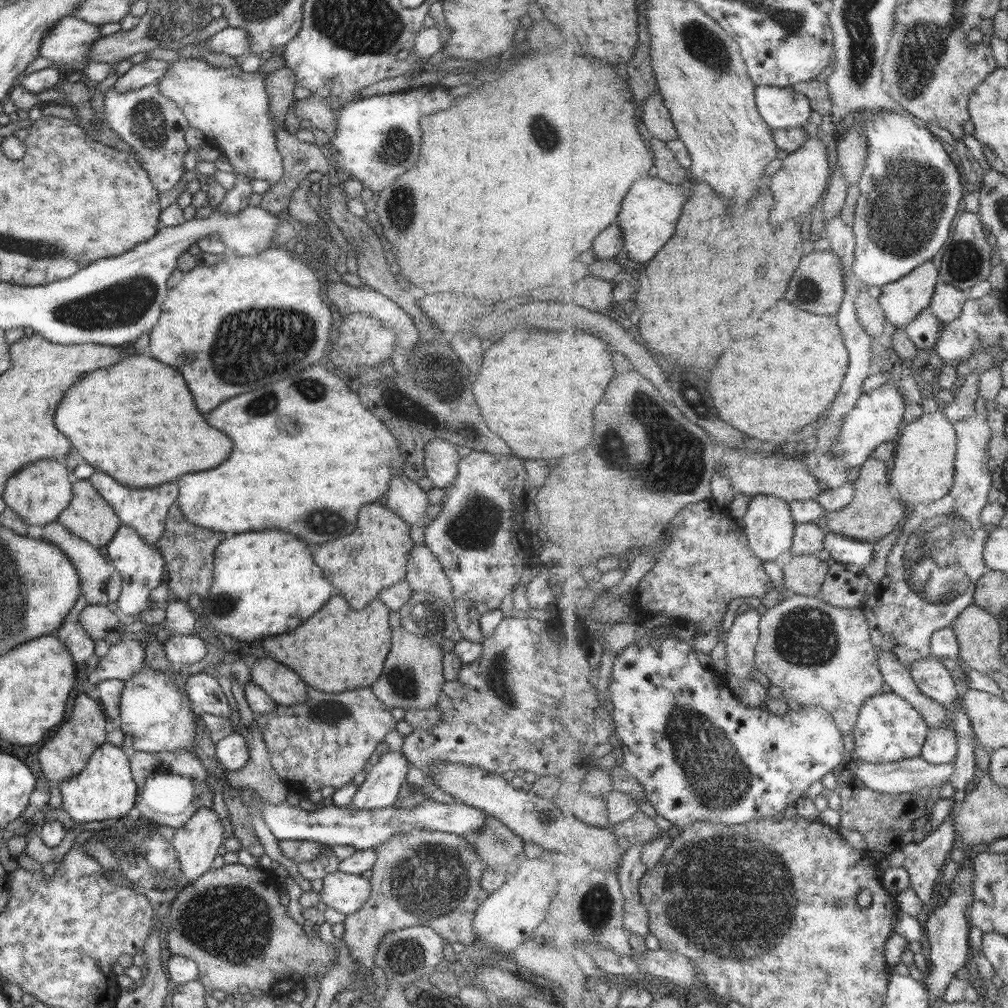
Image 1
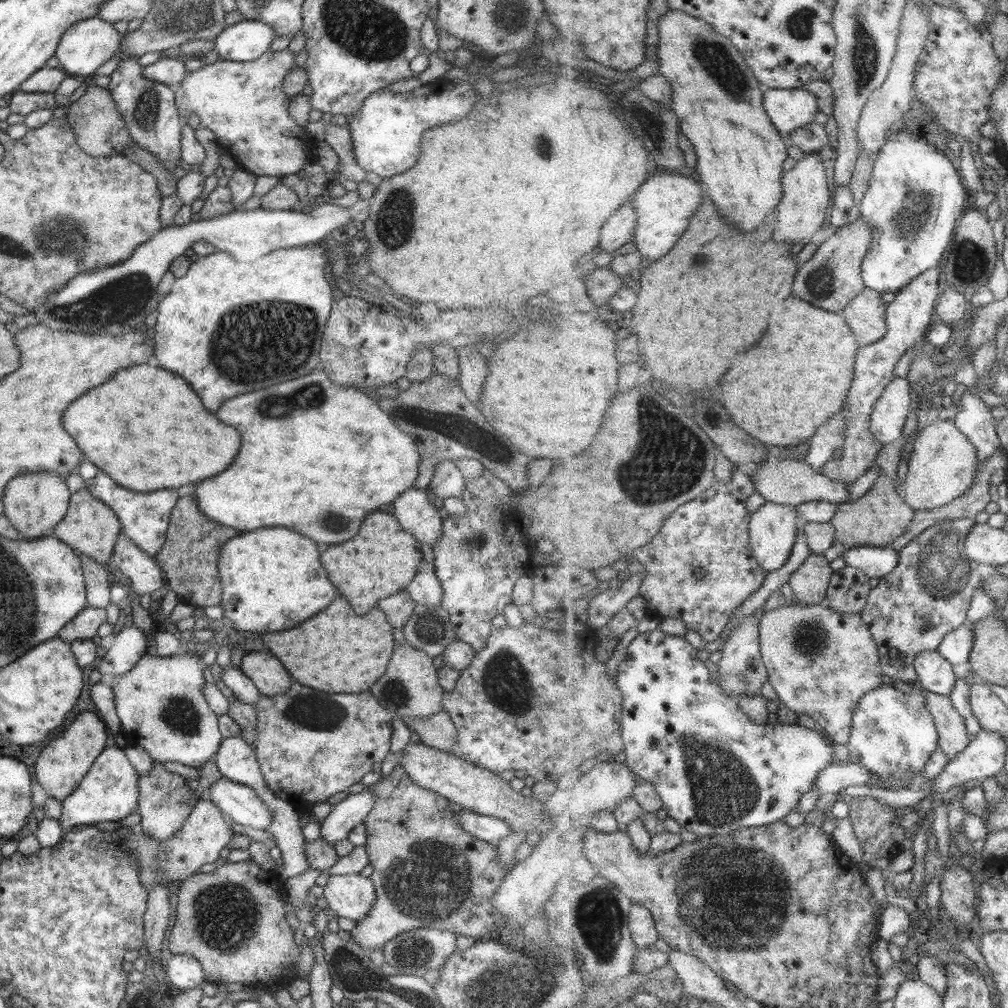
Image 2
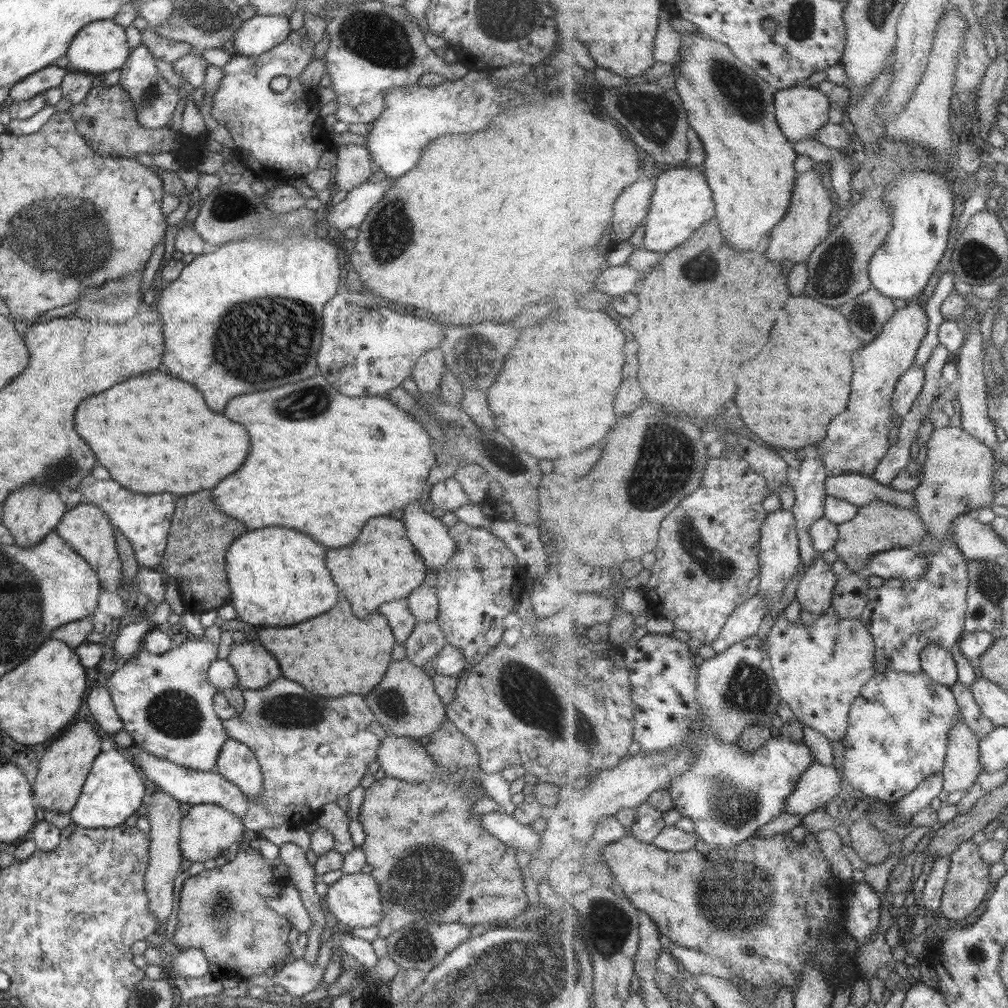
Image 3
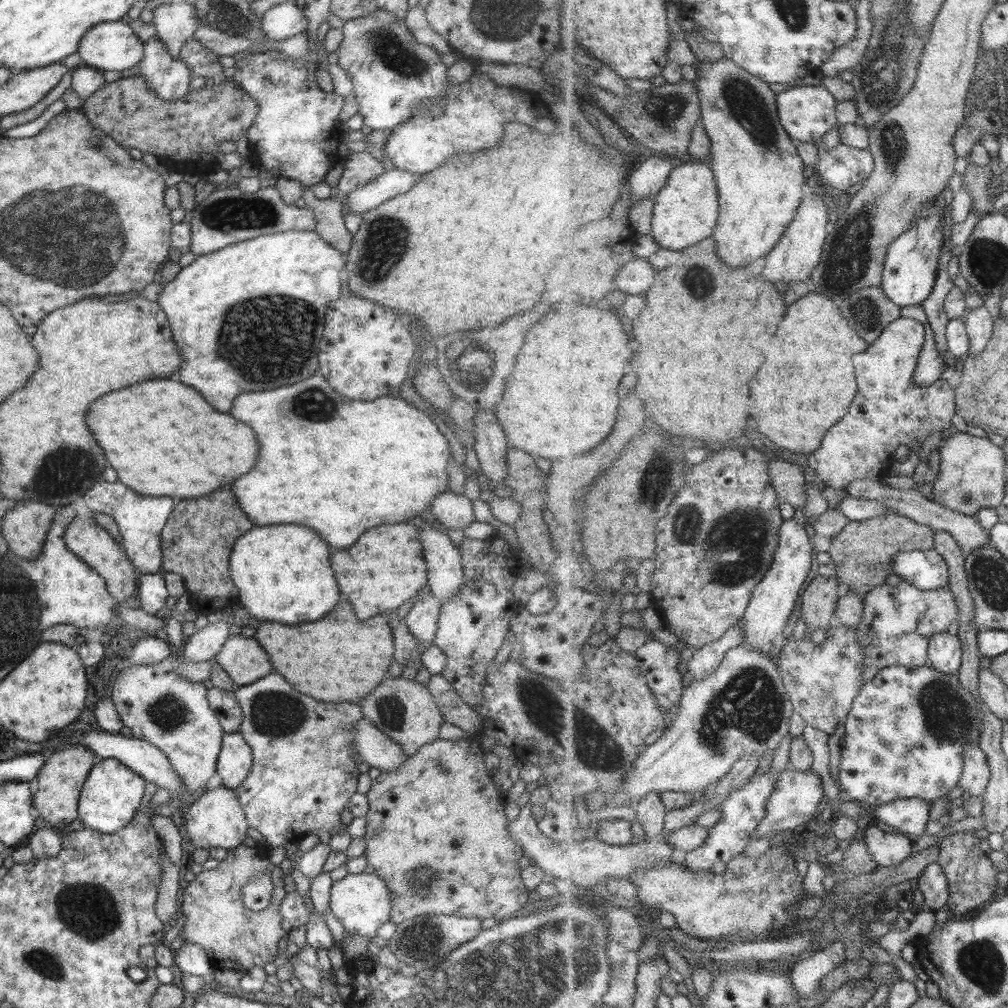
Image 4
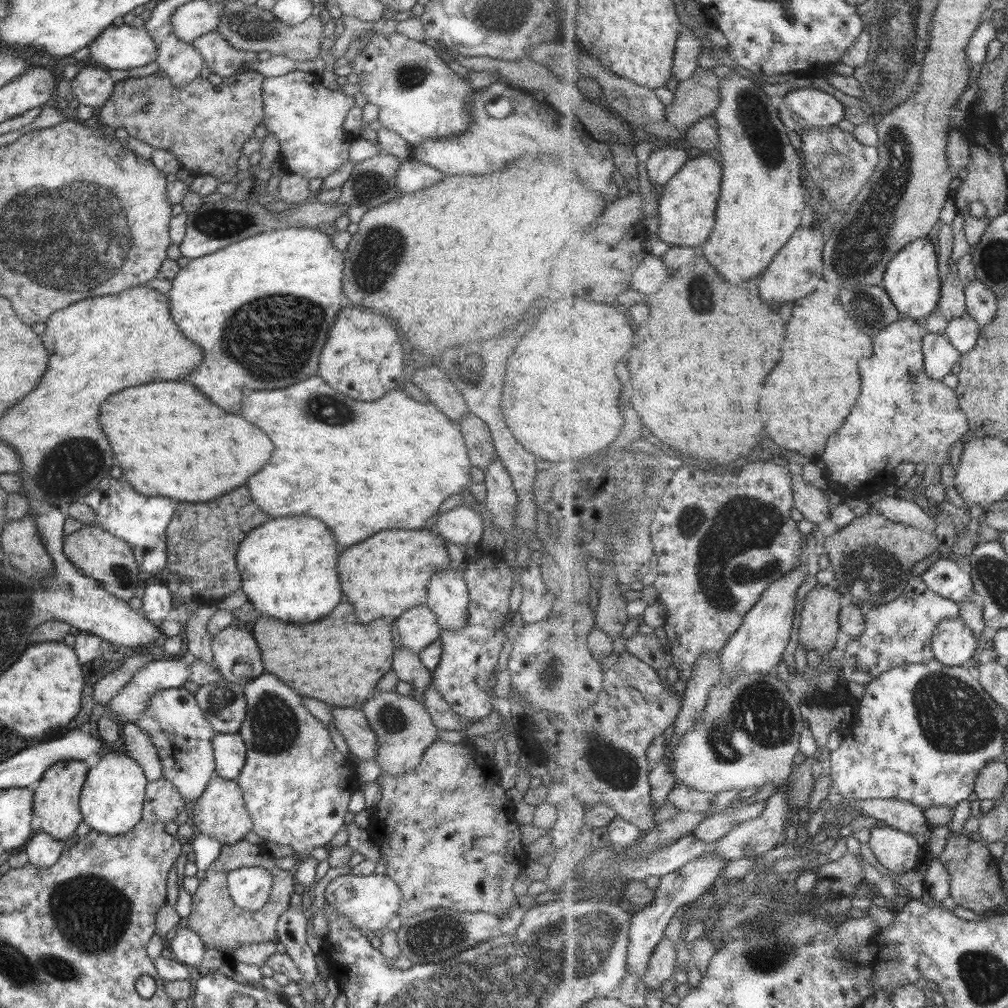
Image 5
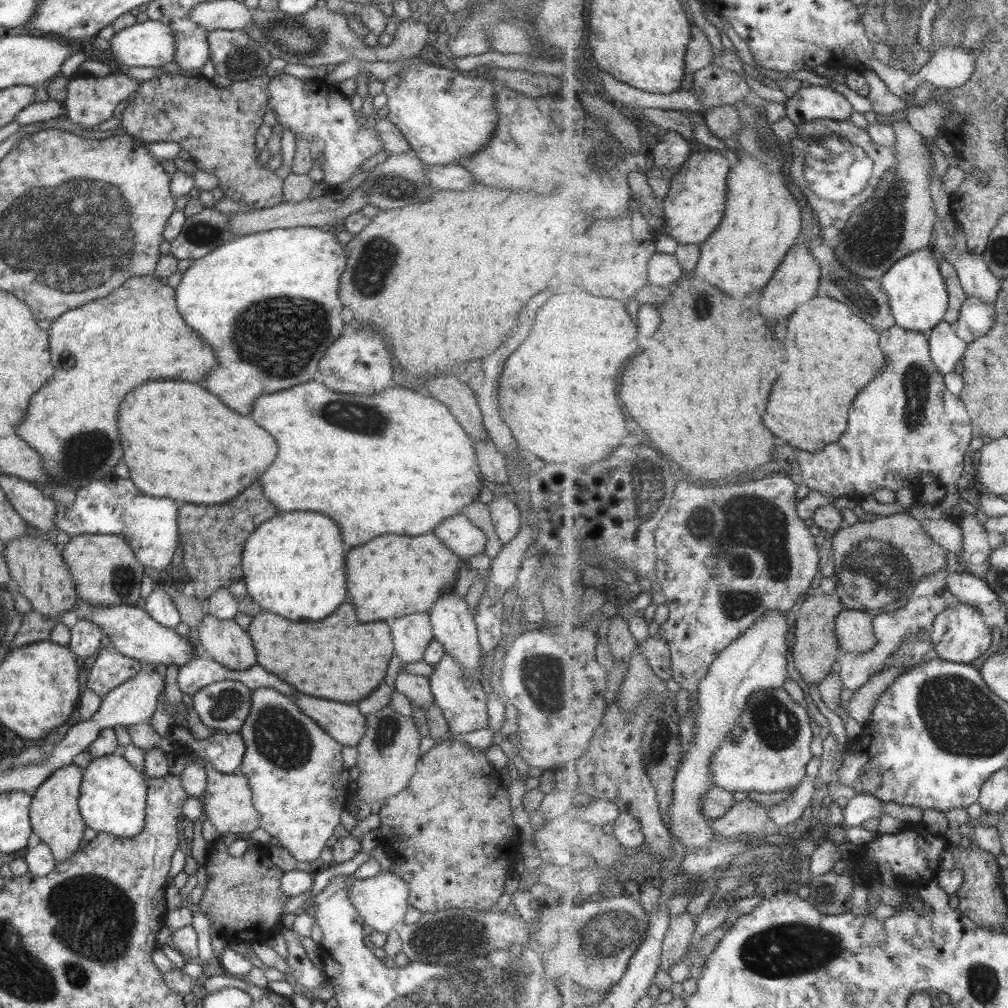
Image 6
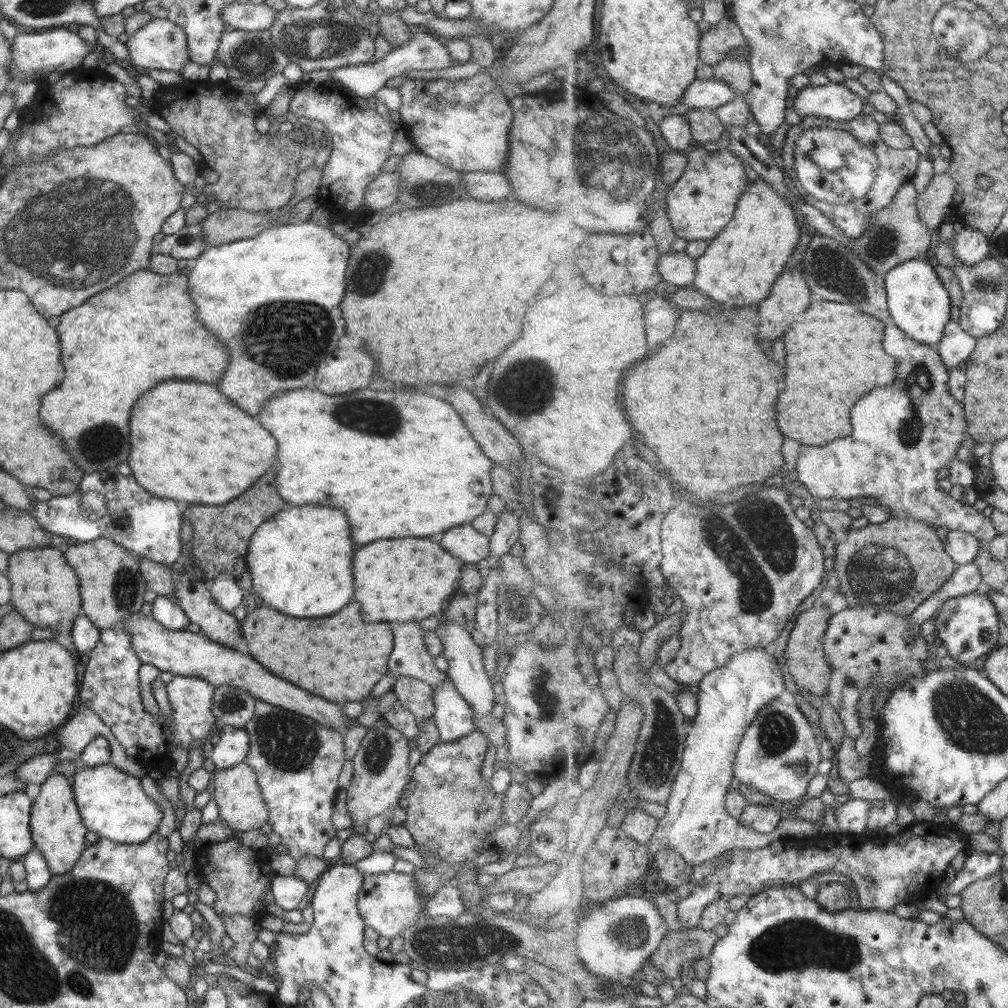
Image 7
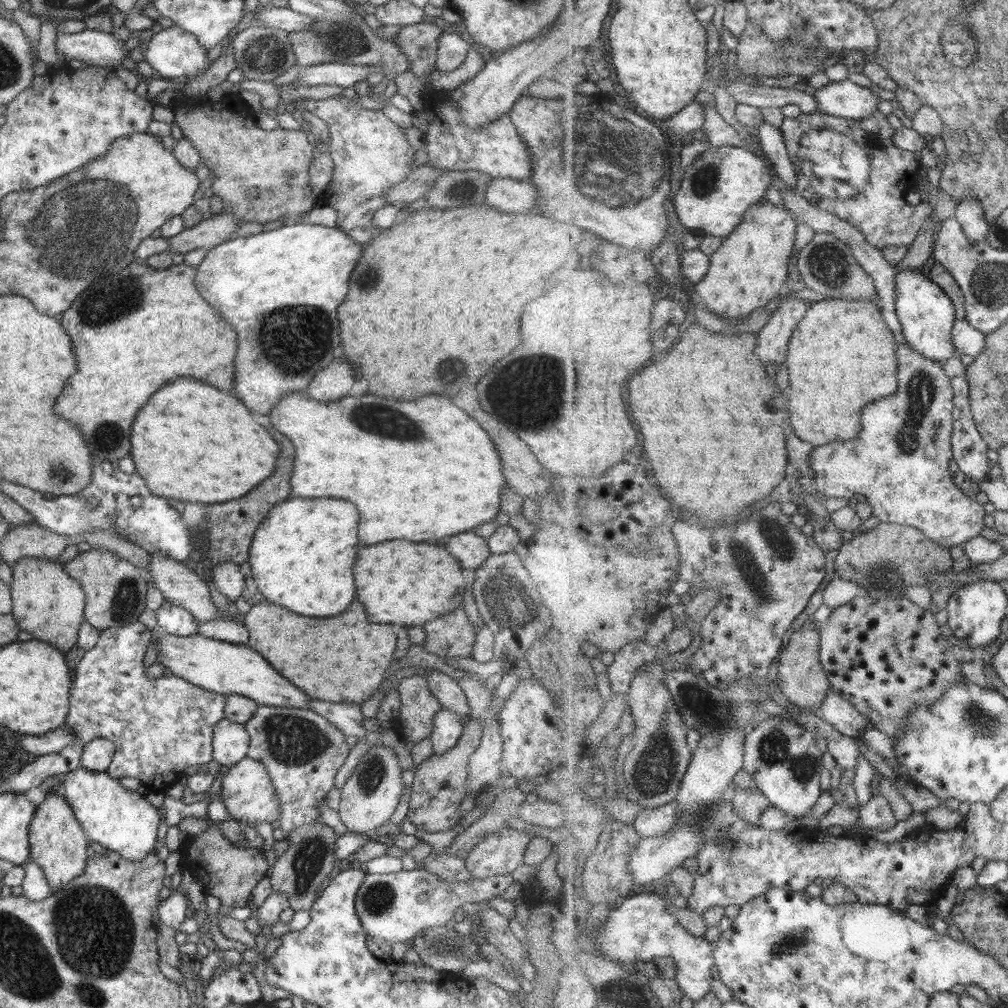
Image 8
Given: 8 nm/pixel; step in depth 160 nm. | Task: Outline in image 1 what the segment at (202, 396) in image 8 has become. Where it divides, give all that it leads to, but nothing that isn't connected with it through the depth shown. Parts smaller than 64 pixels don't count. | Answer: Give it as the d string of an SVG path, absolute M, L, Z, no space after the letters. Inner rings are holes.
M122 356L113 366L79 376L79 380L75 380L63 392L63 398L57 404L57 410L52 415L53 424L71 442L77 454L95 470L109 474L113 480L129 488L171 482L181 474L199 472L221 464L231 452L231 440L223 436L223 432L213 430L203 422L179 372L147 356Z

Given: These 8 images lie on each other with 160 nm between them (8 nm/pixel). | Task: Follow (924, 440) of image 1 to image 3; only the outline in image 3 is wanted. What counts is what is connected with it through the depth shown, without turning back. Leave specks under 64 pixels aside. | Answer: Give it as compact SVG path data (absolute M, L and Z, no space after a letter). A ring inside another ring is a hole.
M957 422L949 428L939 428L930 436L921 481L914 493L917 499L916 512L938 539L944 541L953 535L956 531L954 520L959 515L975 515L978 508L995 504L994 451L994 448L967 433ZM961 500L969 501L965 504Z

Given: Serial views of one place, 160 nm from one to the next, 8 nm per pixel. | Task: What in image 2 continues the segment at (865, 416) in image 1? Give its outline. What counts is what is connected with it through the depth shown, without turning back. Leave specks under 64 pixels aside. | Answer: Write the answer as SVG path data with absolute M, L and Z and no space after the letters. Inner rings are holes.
M895 377L883 391L871 414L871 431L884 444L900 444L903 428L911 414L912 384L907 377Z

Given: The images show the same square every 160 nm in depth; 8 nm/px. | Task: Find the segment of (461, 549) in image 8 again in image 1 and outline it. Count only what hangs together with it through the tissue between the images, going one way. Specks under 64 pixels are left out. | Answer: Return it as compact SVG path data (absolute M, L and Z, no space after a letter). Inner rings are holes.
M432 438L423 451L423 466L426 477L432 482L433 487L445 488L449 481L455 478L459 455L455 446L440 438Z

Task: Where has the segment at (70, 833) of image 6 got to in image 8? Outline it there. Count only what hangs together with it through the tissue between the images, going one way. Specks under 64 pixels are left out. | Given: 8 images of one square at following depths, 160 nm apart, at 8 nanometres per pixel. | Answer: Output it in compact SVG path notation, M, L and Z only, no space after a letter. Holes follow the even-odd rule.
M47 791L43 802L38 808L35 807L28 830L28 844L30 857L35 864L39 865L53 891L83 872L87 858L85 849L89 843L71 808L61 798L59 791Z

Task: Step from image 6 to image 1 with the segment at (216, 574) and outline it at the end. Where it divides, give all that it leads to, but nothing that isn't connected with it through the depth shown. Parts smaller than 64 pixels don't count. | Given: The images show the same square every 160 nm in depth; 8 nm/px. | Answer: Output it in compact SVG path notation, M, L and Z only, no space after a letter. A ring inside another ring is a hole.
M176 503L169 507L162 536L154 542L154 548L164 558L169 578L168 588L173 599L187 601L191 593L203 598L212 581L212 560L216 546L223 540L221 532L207 530L189 524Z

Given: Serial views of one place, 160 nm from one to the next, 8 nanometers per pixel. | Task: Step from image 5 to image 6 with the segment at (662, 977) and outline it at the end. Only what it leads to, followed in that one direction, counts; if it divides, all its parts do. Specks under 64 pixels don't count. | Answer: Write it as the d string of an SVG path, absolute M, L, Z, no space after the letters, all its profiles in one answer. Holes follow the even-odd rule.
M689 912L670 917L670 930L664 940L664 949L661 955L660 969L669 972L669 968L688 954L692 946L697 922L693 922Z

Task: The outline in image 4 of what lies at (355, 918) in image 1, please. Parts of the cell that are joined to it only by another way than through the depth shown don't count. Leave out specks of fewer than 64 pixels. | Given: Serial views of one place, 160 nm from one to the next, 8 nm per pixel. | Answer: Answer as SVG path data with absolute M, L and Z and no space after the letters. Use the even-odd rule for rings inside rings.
M466 737L459 739L435 739L427 744L422 744L414 756L407 757L406 762L393 772L382 772L371 780L371 787L366 793L368 805L367 813L363 816L367 823L365 835L359 840L365 844L366 864L373 868L372 873L380 878L391 894L391 912L389 912L389 922L399 924L409 918L418 917L420 915L444 915L457 917L472 917L479 920L492 918L496 921L503 921L514 918L517 912L525 905L531 903L532 895L524 888L519 875L519 858L522 851L509 839L507 833L508 820L504 816L504 806L506 802L501 798L501 793L492 781L492 776L487 773L484 764L484 754L482 746L474 737Z

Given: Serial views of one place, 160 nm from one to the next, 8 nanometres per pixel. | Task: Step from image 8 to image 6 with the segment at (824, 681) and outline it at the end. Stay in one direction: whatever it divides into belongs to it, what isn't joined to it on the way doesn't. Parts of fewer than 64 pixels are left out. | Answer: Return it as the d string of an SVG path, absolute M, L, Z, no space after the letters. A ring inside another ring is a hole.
M820 591L809 596L803 603L795 627L796 642L793 650L796 667L809 683L818 684L831 672L833 664L838 660L837 650L841 646L835 632L836 620L844 608L845 604L841 603L832 593L827 594Z

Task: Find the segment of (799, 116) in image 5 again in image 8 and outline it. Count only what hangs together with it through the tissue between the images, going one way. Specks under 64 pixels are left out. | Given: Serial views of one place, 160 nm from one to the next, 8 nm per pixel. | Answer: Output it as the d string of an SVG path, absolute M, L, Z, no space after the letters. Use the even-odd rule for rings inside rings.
M851 80L832 82L814 92L818 110L831 116L859 120L877 111L879 98L865 86Z

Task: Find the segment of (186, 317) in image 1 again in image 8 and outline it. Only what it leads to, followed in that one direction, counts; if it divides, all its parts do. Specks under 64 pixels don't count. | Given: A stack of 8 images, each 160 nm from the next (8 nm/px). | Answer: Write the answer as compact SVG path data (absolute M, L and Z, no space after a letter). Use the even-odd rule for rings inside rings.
M302 220L283 224L277 229L261 231L247 237L234 236L228 241L207 250L205 257L196 267L194 285L201 299L204 299L205 303L227 324L231 324L235 334L237 334L237 354L235 354L233 366L235 366L235 372L239 372L239 374L235 374L235 380L233 380L233 394L241 400L241 404L247 410L251 410L255 414L267 414L269 412L267 408L273 408L273 405L277 404L277 401L285 396L286 391L304 391L315 372L333 360L333 350L341 344L341 340L339 340L339 322L333 316L335 316L337 306L343 302L343 296L347 292L349 272L353 270L355 260L359 258L362 247L362 245L353 242L341 229L336 227L327 228L318 224L307 224ZM281 342L313 342L313 344L281 344Z

